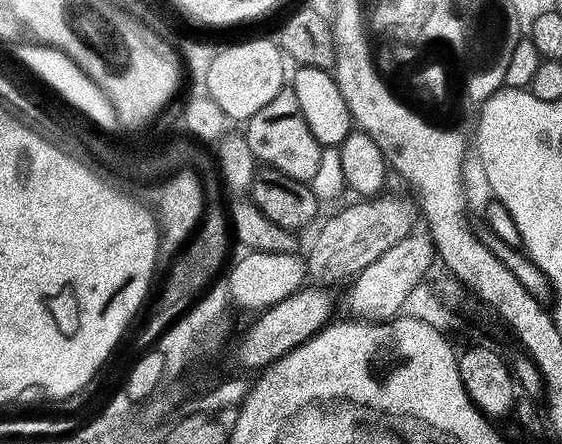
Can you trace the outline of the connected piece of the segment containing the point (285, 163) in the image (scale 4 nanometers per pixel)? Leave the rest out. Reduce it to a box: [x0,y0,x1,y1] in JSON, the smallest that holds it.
[245,87,323,183]

